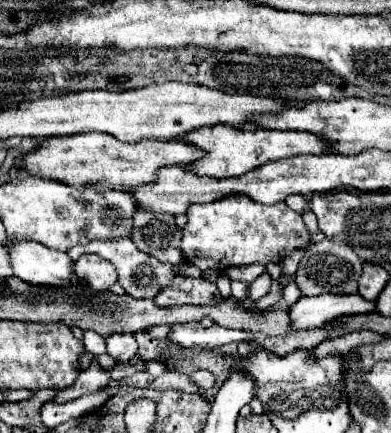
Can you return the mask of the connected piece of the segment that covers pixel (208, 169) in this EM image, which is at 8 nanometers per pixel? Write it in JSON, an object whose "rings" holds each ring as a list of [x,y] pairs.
{"rings":[[[205,126],[205,128],[195,128],[193,132],[187,132],[175,140],[183,140],[205,152],[205,156],[191,162],[189,168],[197,176],[209,176],[209,178],[241,176],[269,160],[281,160],[285,156],[329,152],[329,144],[323,144],[319,136],[313,136],[311,132],[293,132],[293,130],[243,130],[235,126]]]}

